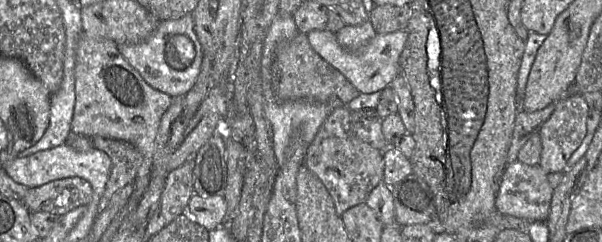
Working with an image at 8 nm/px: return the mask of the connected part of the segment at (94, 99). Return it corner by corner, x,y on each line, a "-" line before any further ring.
83,32
75,55
74,85
75,104
71,132
88,138
102,136
133,144
142,155
134,184
144,195
149,188
149,174
160,119
173,97
152,88
121,55
113,40
89,37

